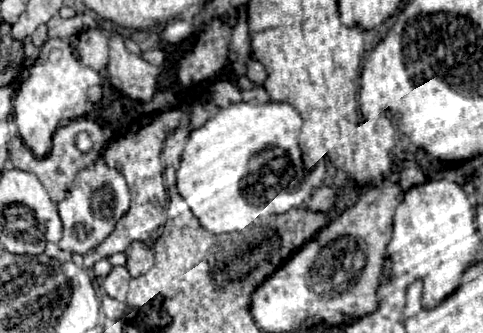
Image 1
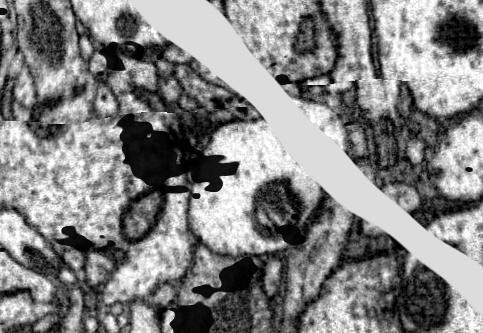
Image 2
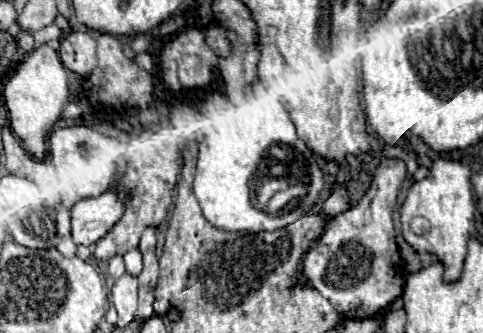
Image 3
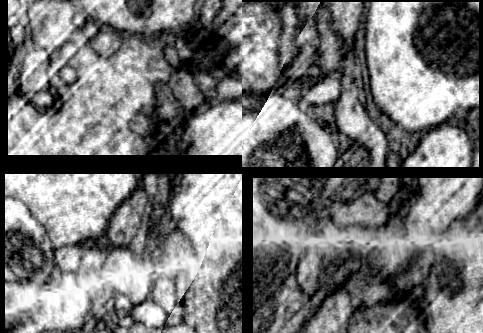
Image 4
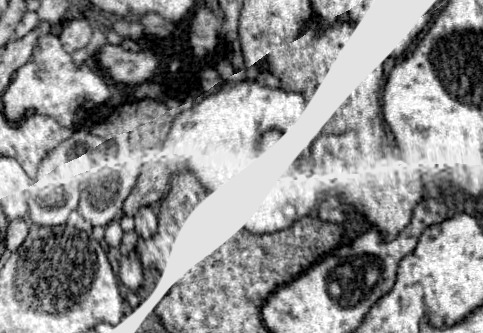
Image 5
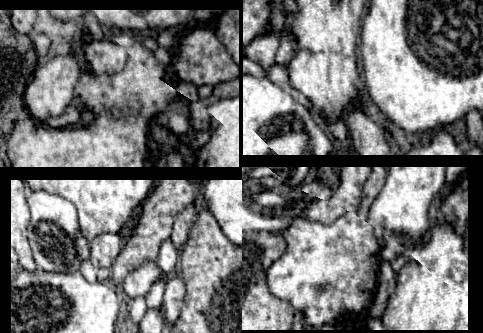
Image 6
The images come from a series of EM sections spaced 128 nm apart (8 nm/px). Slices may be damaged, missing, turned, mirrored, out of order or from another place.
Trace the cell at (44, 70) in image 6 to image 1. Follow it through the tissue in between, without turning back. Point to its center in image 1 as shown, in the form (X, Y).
(55, 92)

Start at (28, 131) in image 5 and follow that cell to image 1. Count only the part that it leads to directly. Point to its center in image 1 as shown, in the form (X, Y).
(58, 171)

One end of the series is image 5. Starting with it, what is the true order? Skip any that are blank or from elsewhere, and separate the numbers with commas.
5, 1, 3, 6, 4, 2

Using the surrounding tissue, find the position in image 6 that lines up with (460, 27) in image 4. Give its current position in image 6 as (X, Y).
(459, 17)

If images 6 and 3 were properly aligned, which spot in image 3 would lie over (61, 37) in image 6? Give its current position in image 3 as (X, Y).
(38, 34)

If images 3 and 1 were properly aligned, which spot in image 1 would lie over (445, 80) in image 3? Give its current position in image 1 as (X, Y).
(460, 74)

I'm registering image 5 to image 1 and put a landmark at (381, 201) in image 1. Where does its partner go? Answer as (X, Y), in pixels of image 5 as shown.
(402, 223)

